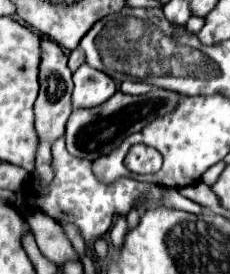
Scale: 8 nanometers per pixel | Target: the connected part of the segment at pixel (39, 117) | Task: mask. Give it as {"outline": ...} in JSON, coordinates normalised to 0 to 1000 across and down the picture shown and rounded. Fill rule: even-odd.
{"outline":[[[174,135],[174,172],[183,172],[183,215],[174,215],[174,339],[148,383],[148,412],[157,412],[157,485],[174,500],[174,529],[157,544],[157,646],[183,661],[174,675],[209,675],[209,661],[226,661],[235,620],[222,606],[226,515],[243,515],[252,500],[278,493],[278,456],[313,412],[313,266],[287,237],[296,208],[278,201],[278,186],[261,179],[261,164],[243,164],[235,150]]]}

